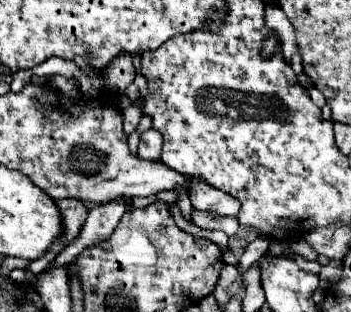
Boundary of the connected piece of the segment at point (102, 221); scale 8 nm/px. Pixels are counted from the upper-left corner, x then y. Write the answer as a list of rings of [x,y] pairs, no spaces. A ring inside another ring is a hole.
[[[106,203],[106,205],[92,207],[88,211],[88,217],[86,217],[86,223],[84,223],[80,235],[52,261],[50,267],[70,265],[86,247],[92,247],[94,243],[108,239],[110,233],[114,231],[114,227],[118,225],[120,217],[124,215],[124,211],[126,211],[124,203]]]

